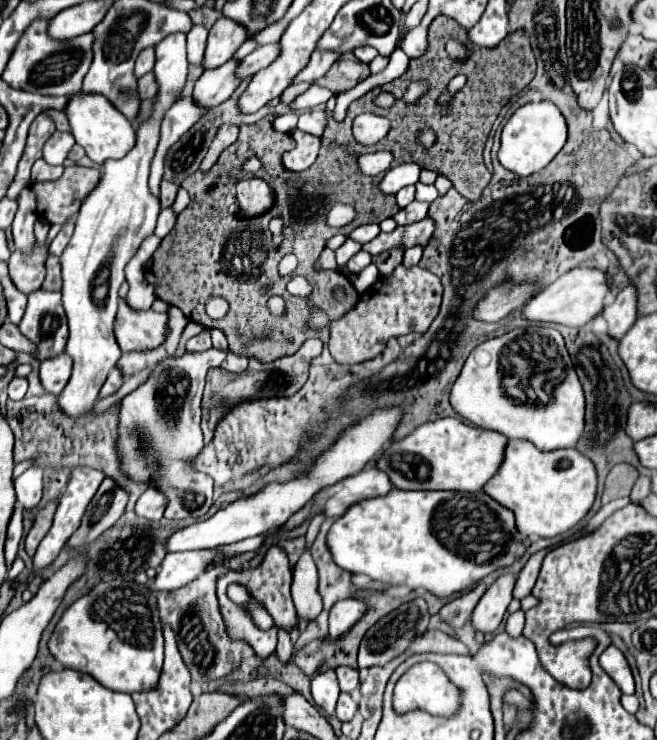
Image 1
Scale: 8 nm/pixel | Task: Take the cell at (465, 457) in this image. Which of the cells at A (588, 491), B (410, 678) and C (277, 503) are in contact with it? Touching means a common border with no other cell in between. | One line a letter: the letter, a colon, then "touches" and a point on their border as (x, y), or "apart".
A: touches (498, 467)
B: apart
C: touches (380, 450)

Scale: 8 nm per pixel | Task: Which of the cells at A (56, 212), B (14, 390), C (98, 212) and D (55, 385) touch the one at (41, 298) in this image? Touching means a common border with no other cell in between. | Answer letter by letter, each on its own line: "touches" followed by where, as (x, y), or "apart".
A: apart
B: apart
C: touches (66, 320)
D: touches (52, 356)

